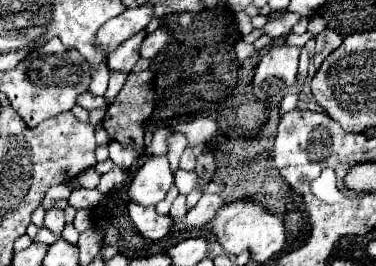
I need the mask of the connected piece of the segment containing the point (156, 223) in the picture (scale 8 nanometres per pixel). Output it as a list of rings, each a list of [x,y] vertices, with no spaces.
[[[130,202],[128,214],[130,214],[136,230],[148,240],[160,240],[172,230],[172,218],[160,216],[154,206],[140,206],[136,202]]]

